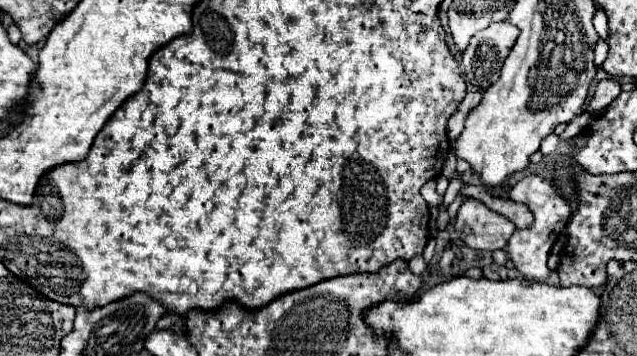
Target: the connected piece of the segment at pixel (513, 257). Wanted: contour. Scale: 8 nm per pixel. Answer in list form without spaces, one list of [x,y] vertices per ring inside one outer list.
[[[542,175],[524,177],[518,185],[512,187],[510,199],[526,203],[528,209],[534,213],[534,223],[530,225],[530,229],[516,229],[514,231],[514,235],[510,237],[510,241],[506,245],[506,253],[508,253],[510,261],[514,263],[514,267],[522,273],[522,277],[532,279],[532,281],[546,281],[552,275],[552,271],[548,267],[548,255],[550,255],[550,249],[556,243],[558,235],[562,233],[562,229],[568,225],[568,219],[572,213],[570,205],[560,195],[560,191],[552,183],[552,179],[542,177]]]

